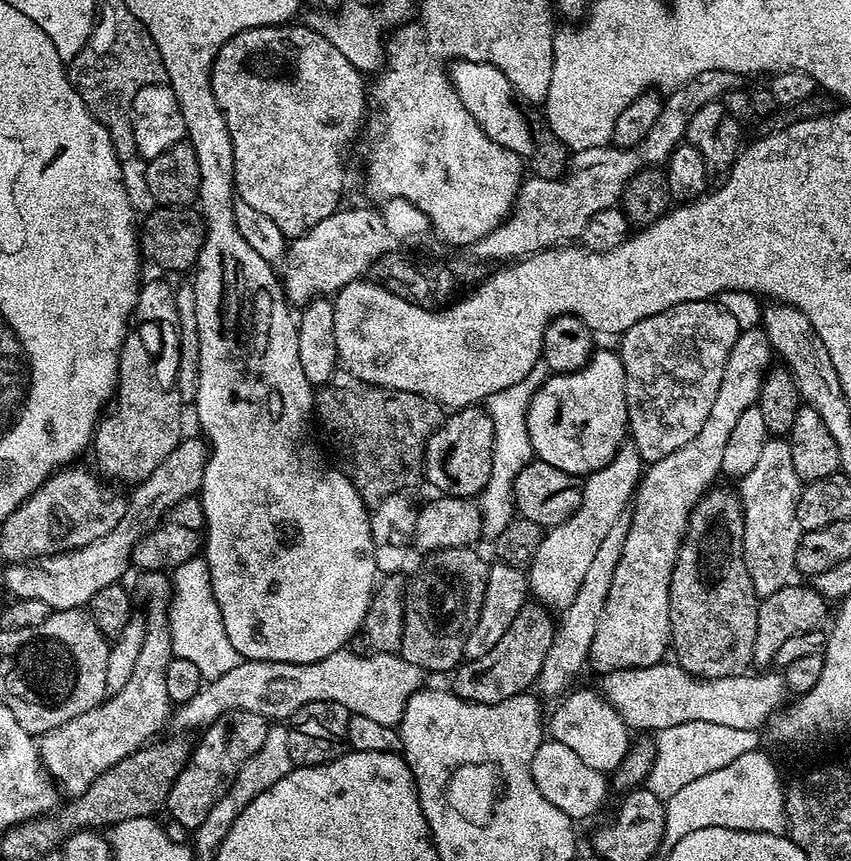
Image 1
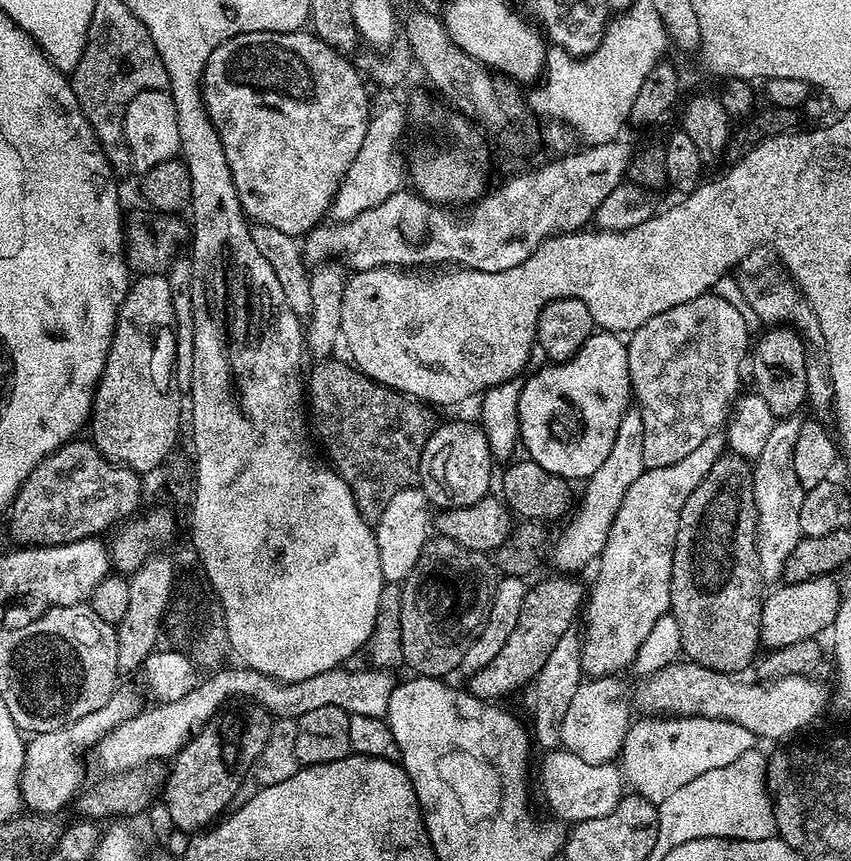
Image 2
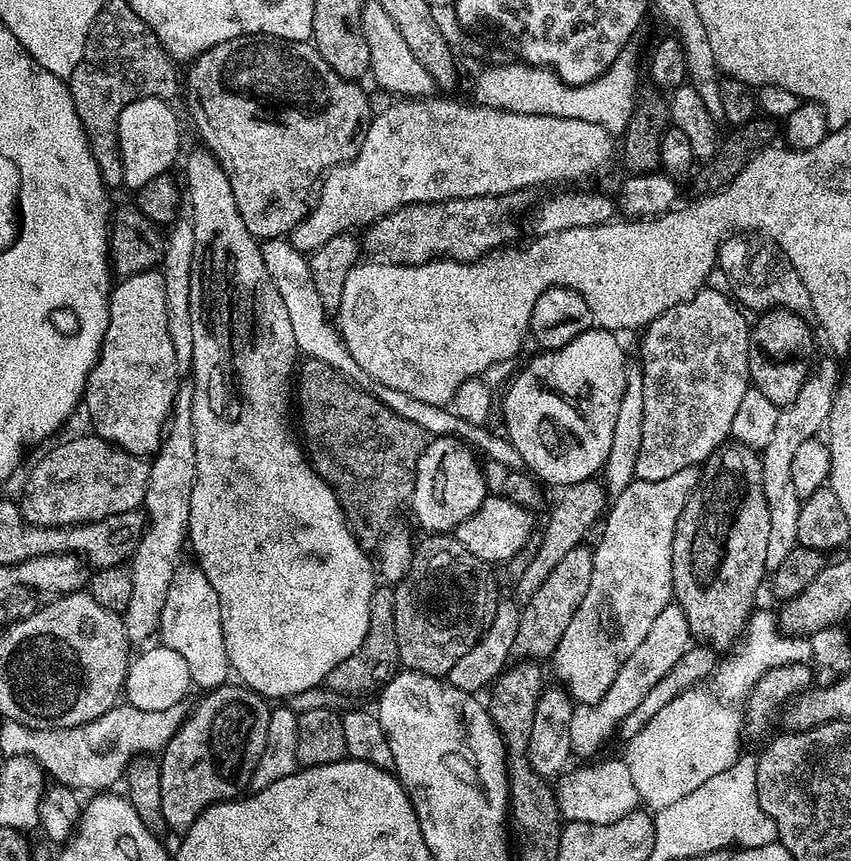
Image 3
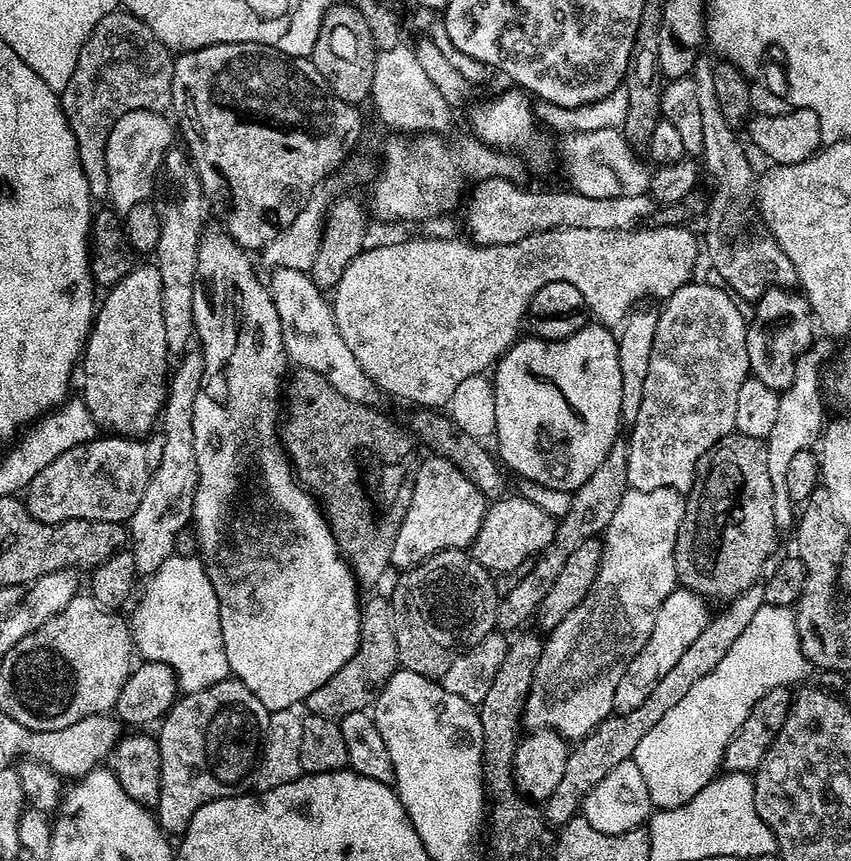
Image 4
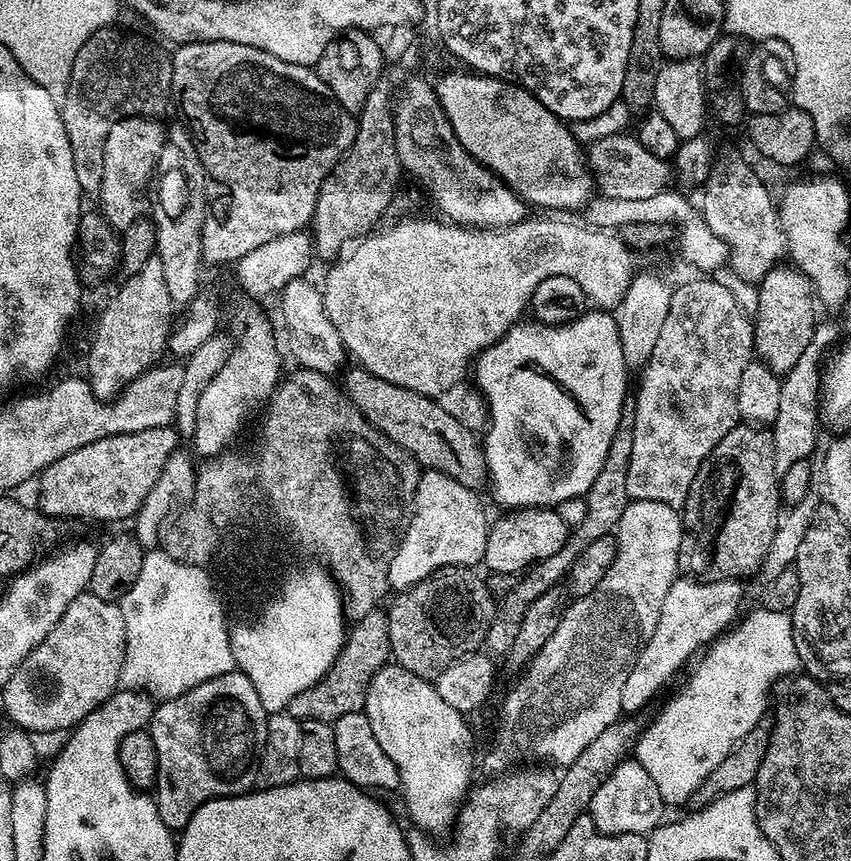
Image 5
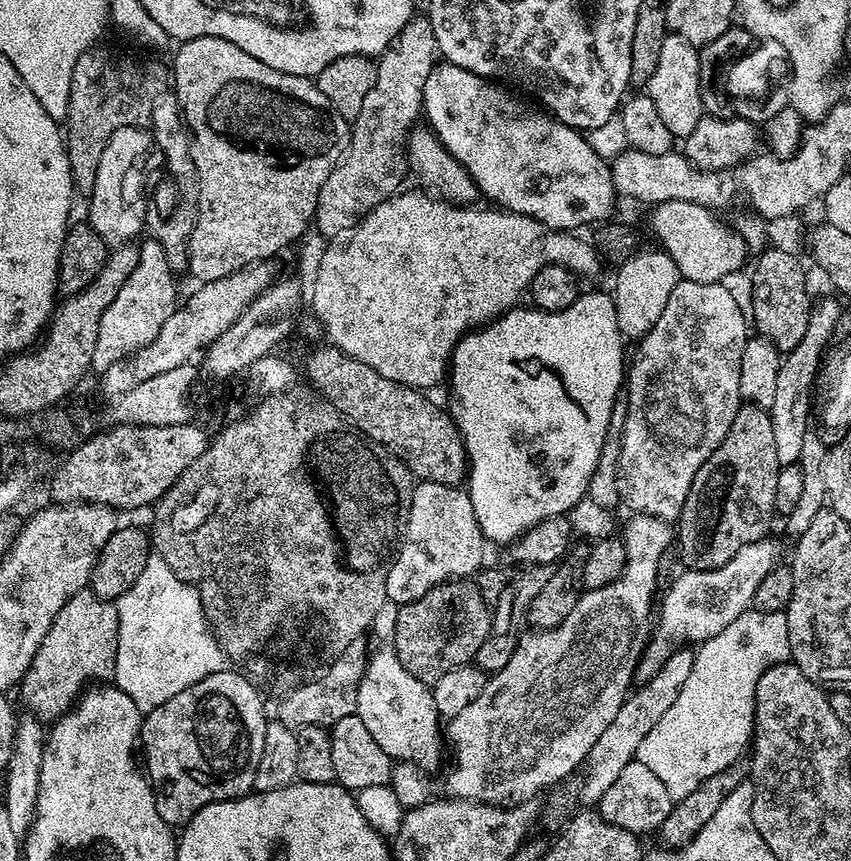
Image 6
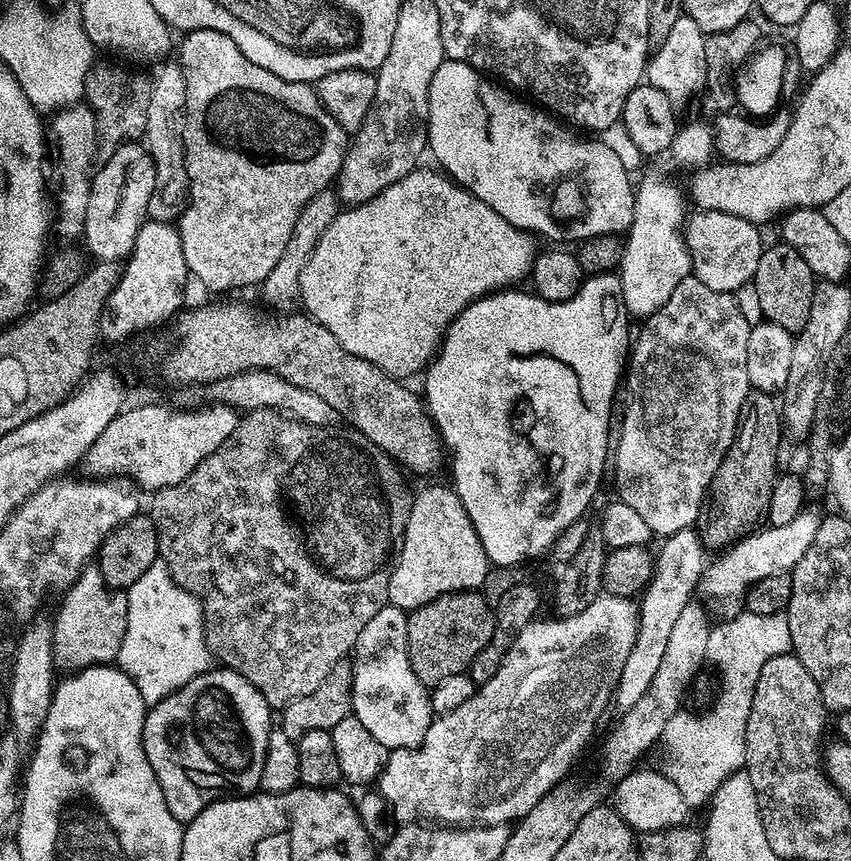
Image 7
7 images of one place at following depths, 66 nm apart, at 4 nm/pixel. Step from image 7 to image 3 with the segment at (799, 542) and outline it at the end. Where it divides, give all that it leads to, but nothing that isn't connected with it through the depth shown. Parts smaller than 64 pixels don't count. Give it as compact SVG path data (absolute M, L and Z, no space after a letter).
M673 602L663 608L662 613L654 618L649 633L641 645L633 651L606 694L593 702L577 703L572 710L570 720L570 740L575 755L590 756L598 751L604 740L614 736L621 721L639 705L650 692L677 664L678 659L690 646L692 635L686 622L685 612Z

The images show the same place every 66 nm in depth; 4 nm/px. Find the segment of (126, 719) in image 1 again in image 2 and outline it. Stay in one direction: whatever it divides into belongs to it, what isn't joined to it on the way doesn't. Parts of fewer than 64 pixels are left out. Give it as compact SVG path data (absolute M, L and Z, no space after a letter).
M117 690L110 702L102 706L102 710L94 710L94 714L86 714L86 718L78 718L65 728L35 733L27 741L24 749L24 771L20 773L20 798L23 807L32 814L56 814L63 804L71 805L82 788L80 755L87 748L95 749L108 732L141 711L142 703L140 704L138 693Z

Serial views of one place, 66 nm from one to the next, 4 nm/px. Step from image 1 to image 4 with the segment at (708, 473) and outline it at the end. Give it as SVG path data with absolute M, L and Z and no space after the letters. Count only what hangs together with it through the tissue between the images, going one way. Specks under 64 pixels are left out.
M628 488L618 505L618 510L615 511L613 518L610 520L608 528L602 533L604 549L602 550L602 562L598 566L598 574L594 578L594 586L590 586L586 598L582 598L582 602L578 602L578 606L574 606L574 610L570 610L570 614L566 614L566 618L562 622L558 622L558 626L551 629L544 640L542 658L538 658L538 666L534 670L534 682L530 686L528 700L524 703L522 724L525 729L536 730L543 726L545 729L557 732L559 736L563 736L569 742L579 742L584 737L589 736L607 716L613 715L615 690L618 687L618 682L626 674L631 659L642 650L642 646L645 646L647 639L650 638L650 632L654 628L655 618L658 615L659 607L662 606L662 602L666 601L671 592L678 588L676 567L674 566L674 546L678 538L678 526L682 522L684 501L685 497L674 488L650 490L649 492L640 492L636 488Z

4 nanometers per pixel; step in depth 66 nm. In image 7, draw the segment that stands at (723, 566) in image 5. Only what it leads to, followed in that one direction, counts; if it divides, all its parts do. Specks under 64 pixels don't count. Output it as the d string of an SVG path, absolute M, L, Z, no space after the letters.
M750 392L743 400L742 410L739 412L736 436L711 479L705 503L696 518L696 534L705 549L727 549L751 533L760 524L759 520L765 519L770 490L773 489L780 470L778 450L783 434L777 401L769 394Z

